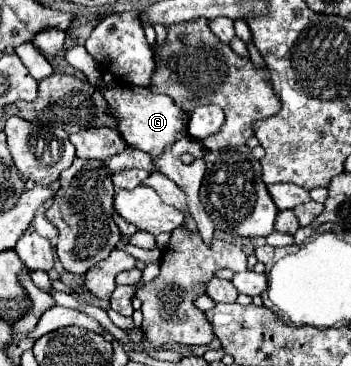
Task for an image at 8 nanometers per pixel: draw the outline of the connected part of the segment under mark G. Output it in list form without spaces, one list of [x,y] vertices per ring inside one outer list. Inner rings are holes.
[[[117,85],[115,89],[109,91],[101,89],[101,93],[109,101],[113,115],[117,115],[119,119],[119,131],[125,137],[125,143],[129,143],[129,147],[149,153],[153,159],[159,157],[165,147],[187,135],[185,127],[189,123],[189,115],[181,107],[177,107],[177,103],[173,103],[169,95],[159,95],[149,91],[147,87],[131,87],[131,85],[127,87]]]

